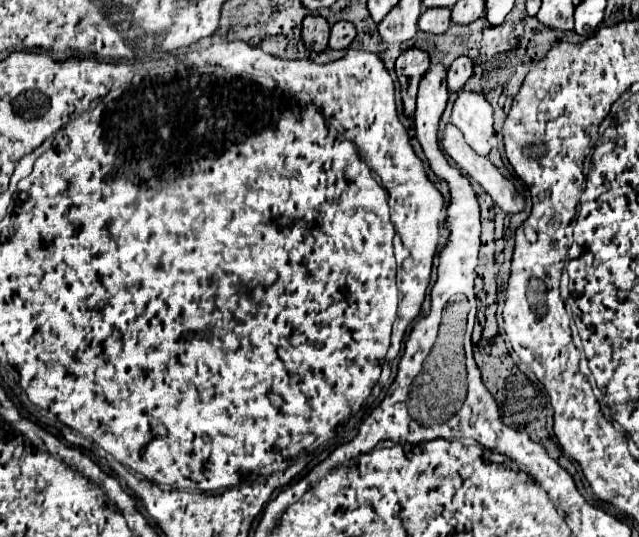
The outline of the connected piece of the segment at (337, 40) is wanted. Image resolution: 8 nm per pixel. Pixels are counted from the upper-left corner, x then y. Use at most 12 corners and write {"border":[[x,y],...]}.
{"border":[[351,21],[331,27],[329,47],[347,49],[355,37]]}

